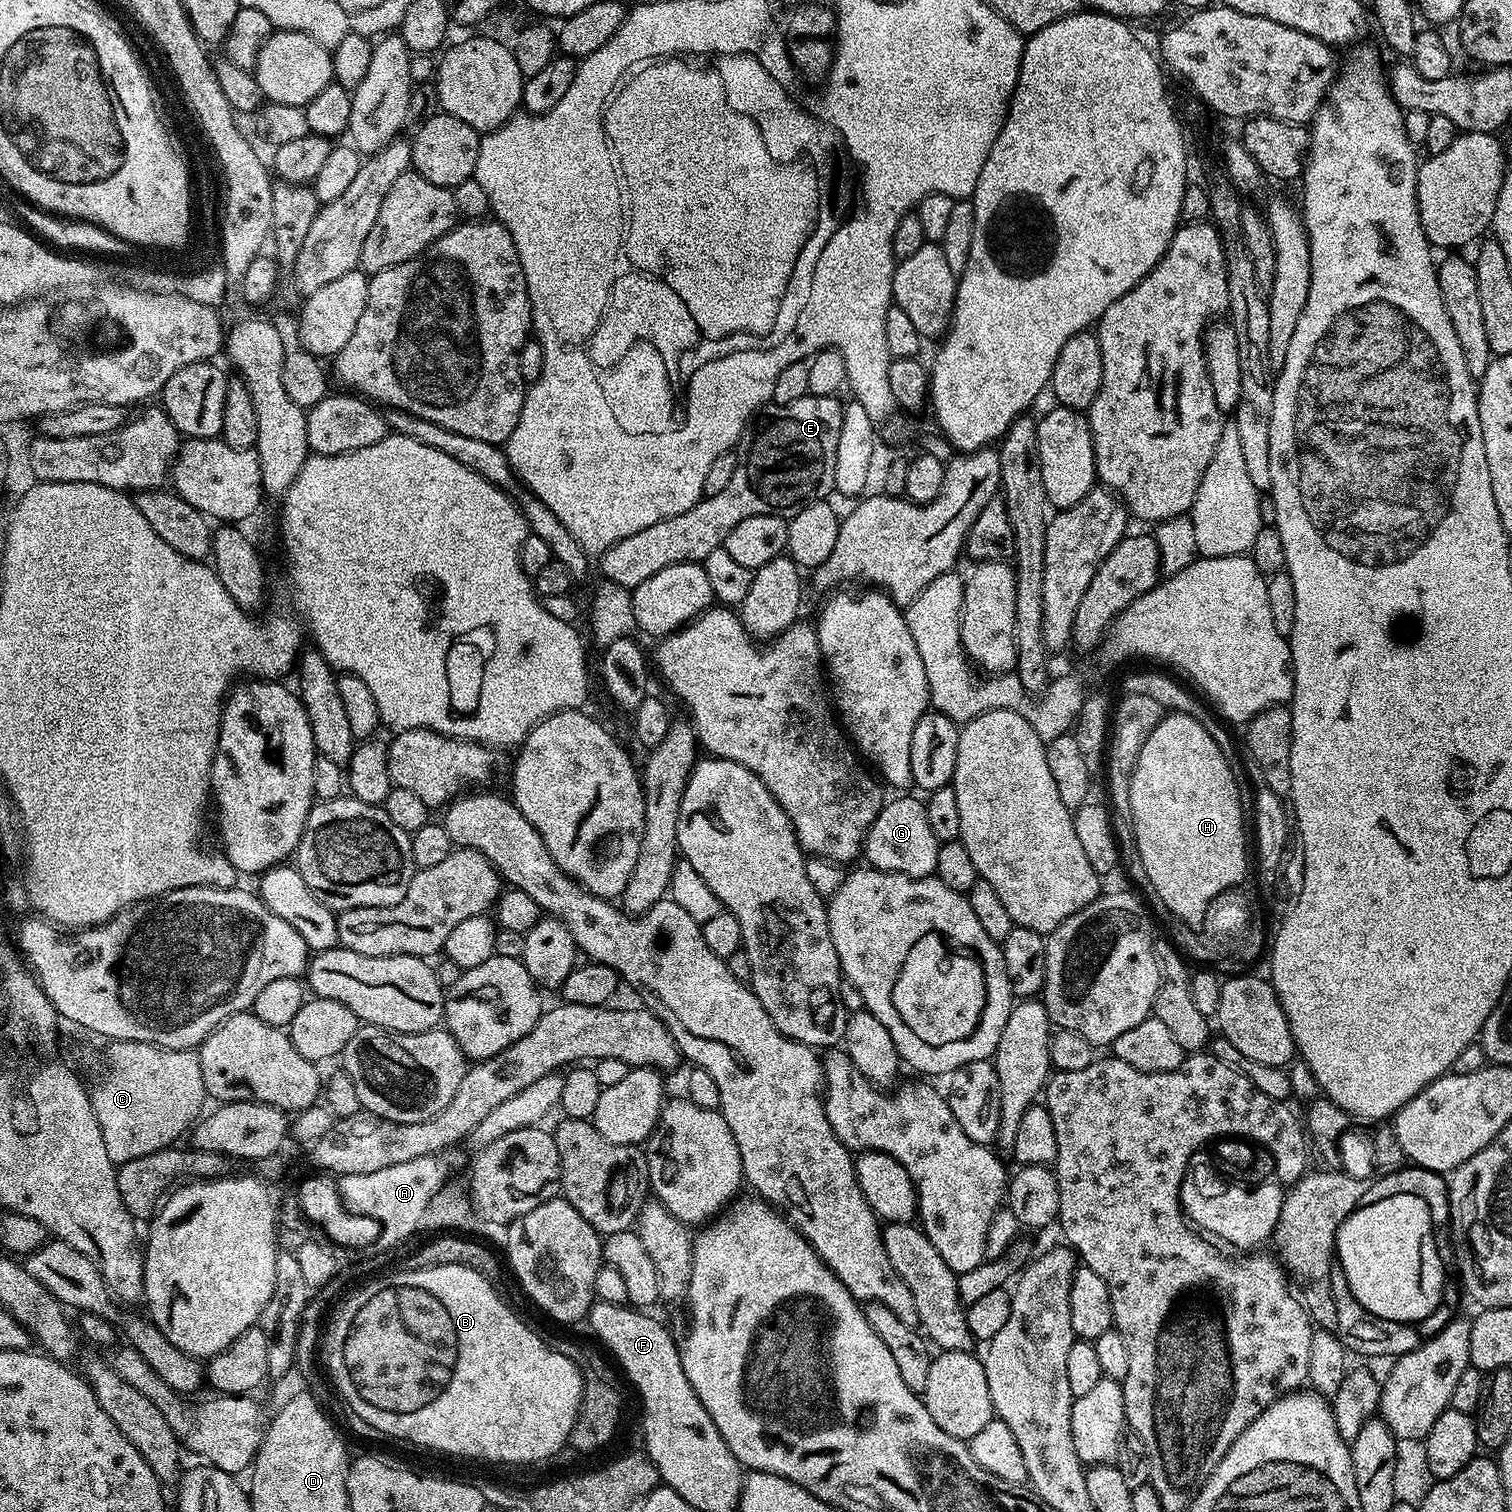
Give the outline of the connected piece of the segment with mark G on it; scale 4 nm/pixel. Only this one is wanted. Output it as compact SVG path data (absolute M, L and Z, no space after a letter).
M900 794L897 800L889 799L864 835L862 856L871 867L883 872L897 872L907 876L931 876L938 866L940 841L930 831L924 800Z

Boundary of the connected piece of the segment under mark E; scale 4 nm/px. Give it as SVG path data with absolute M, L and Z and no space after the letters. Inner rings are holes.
M806 395L790 402L790 406L772 406L757 415L739 437L734 478L730 478L726 490L704 496L686 514L654 522L654 526L614 542L598 560L603 579L629 590L637 588L666 566L703 562L706 554L721 547L730 530L745 518L754 518L754 514L790 518L815 500L831 497L834 453L844 421L844 404L838 400L835 395Z

